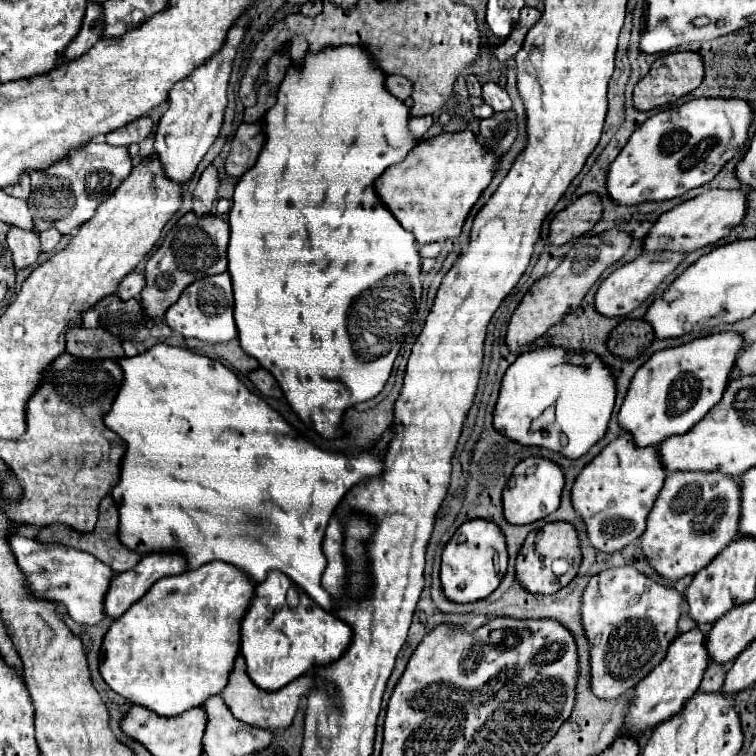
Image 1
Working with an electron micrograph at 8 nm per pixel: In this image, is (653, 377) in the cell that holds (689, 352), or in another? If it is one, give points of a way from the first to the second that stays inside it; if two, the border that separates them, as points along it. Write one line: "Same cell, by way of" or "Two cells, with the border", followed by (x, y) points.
Same cell, by way of (665, 366)

